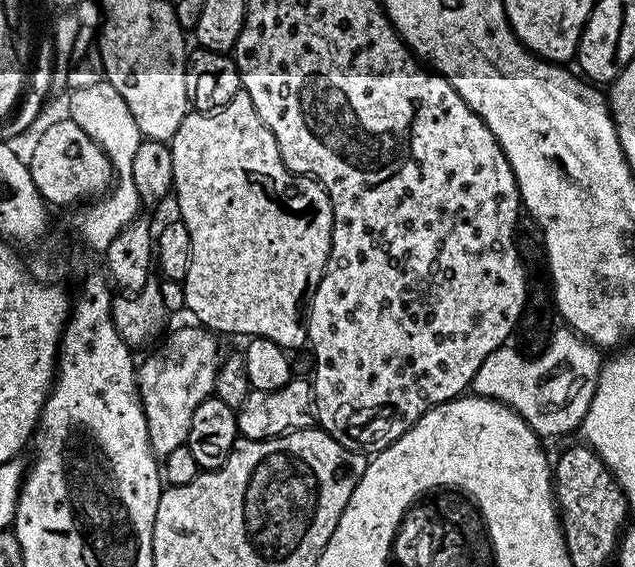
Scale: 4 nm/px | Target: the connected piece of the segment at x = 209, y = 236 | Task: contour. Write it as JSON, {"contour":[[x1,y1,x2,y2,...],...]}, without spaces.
{"contour":[[242,89,229,103,227,103,226,106,221,107,220,110,214,110,212,112,190,112,186,114,183,124,179,124,179,132,175,132,175,136,168,143,168,147,171,154,171,168,173,169,172,193,175,196,177,194,177,210,181,213,178,214,179,220,185,225,187,232,191,232,191,264,187,268,187,276,183,283,185,288,185,310,188,311,188,313,193,313,194,316,198,318,194,319,196,319,204,329,210,332,216,332,221,336,224,336,224,334,245,334,244,336,252,336,254,338,266,338,275,344,279,344,287,352,294,352,293,350,299,349,300,346,304,347,307,342,307,322,303,317,303,303,310,297,310,295,312,295,313,289,319,284,319,280,325,271,325,265,329,259,329,249,331,248,331,236,333,235,333,209,331,208,329,194,321,187,319,182,314,180,314,178,306,177,304,181,298,180,294,177,291,171,285,167,283,160,281,159,281,153,277,147,275,136,271,136,271,132,267,128,267,124,263,124,263,120,259,120,259,112,255,112,255,104,251,104,251,96,247,96,247,92]]}

